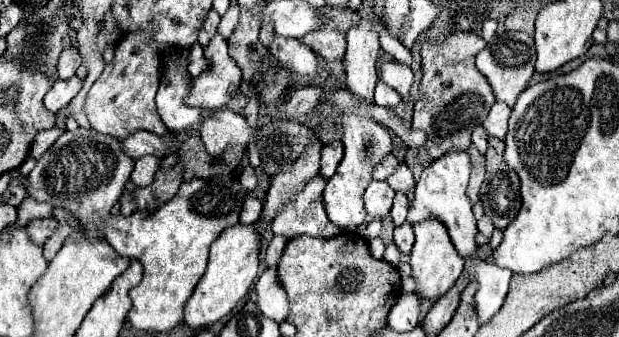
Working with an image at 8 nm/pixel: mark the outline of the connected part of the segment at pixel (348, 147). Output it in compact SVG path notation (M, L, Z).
M344 113L342 117L344 133L342 133L342 143L344 143L344 159L338 165L338 171L334 177L326 181L324 189L324 207L330 217L330 221L342 229L358 227L366 219L366 211L362 205L362 193L366 185L372 181L372 171L374 167L392 151L392 139L390 133L384 125L358 117L354 113Z

